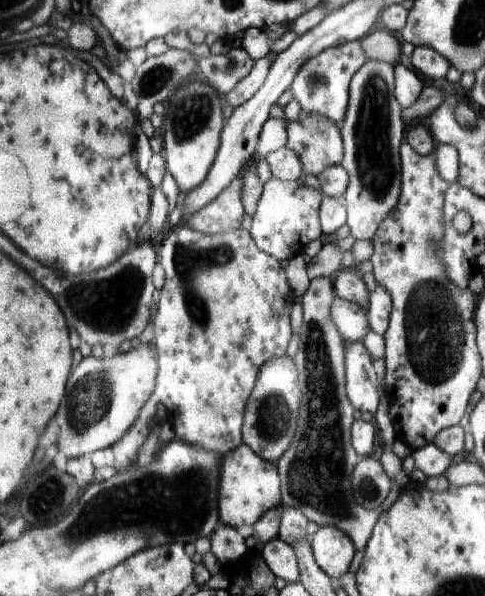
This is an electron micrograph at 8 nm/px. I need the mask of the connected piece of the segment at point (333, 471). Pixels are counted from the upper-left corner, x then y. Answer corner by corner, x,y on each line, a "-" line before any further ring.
316,278
310,282
310,288
302,296
302,308
304,308
304,324
302,330
298,332
302,338
300,352
296,356
296,366
300,370
300,388
304,392
304,402
302,402
302,412
300,412
300,426
296,432
296,440
288,448
288,452
280,458
276,464
280,468
280,478
282,478
282,490
284,490
284,506
288,508
298,508
306,514
310,522
316,522
320,528
326,526
336,526
344,530
354,542
358,550
368,548
372,534
376,530
376,524
388,508
398,500
400,496
400,486
392,482
392,490
386,498
386,502
380,506
380,510
366,510
356,502
354,488
352,488
352,474
356,472
356,466
362,462
360,454
356,452
352,444
352,426
356,424
356,406
352,404
352,398
348,396
348,368
346,368
346,340
340,334
340,328
336,326
334,320
334,300
336,300
336,284
334,278

